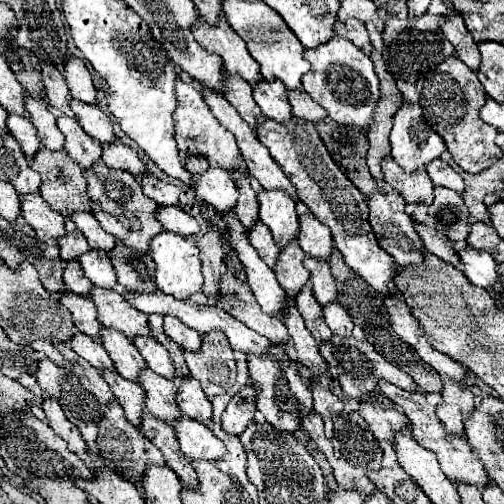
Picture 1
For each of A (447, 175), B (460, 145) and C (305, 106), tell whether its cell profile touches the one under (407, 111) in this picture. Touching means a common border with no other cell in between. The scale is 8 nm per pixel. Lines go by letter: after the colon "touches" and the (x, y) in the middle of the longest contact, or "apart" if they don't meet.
A: touches (432, 159)
B: touches (432, 126)
C: apart

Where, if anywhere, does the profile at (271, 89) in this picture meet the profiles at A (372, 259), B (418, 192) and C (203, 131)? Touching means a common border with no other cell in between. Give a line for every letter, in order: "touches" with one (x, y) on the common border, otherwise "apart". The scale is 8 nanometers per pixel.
A: touches (276, 119)
B: apart
C: apart

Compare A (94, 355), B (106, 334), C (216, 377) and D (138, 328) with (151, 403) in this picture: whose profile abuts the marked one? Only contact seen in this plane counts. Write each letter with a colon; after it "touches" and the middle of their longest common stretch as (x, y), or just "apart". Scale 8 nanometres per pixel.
A: apart
B: touches (140, 371)
C: apart
D: apart

